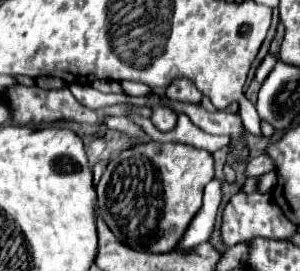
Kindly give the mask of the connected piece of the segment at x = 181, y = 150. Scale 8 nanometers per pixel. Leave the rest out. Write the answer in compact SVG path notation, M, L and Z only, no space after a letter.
M142 143L134 145L120 155L112 157L106 165L102 179L96 185L98 193L98 213L110 227L110 231L128 247L136 251L168 253L172 251L182 235L186 233L190 221L202 207L204 187L214 179L214 159L208 151L196 149L184 143Z

